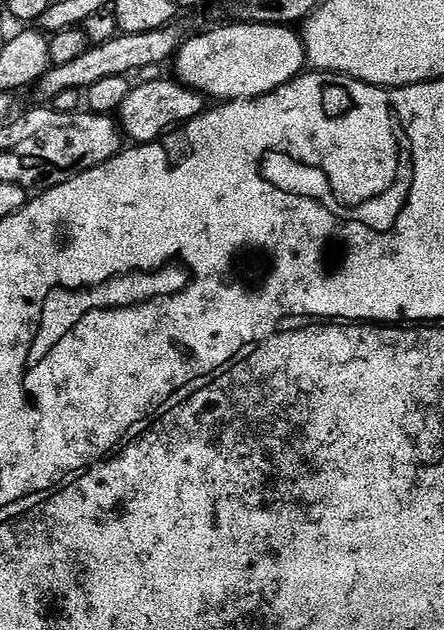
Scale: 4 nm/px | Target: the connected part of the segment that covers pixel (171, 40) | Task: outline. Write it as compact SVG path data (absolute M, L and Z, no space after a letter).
M167 26L144 34L119 34L108 42L87 47L86 52L80 54L80 58L75 58L64 66L52 66L43 74L36 85L36 93L42 99L39 101L50 102L66 90L82 92L100 82L100 78L129 77L130 72L138 72L141 68L154 68L166 59L167 63L181 48L183 39L184 33L178 26Z

